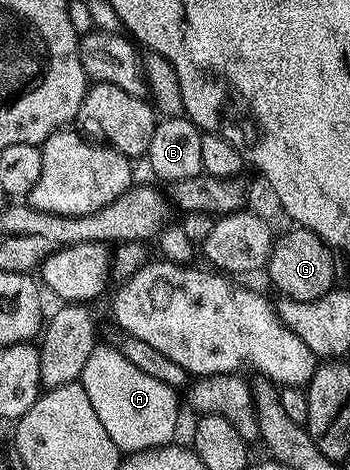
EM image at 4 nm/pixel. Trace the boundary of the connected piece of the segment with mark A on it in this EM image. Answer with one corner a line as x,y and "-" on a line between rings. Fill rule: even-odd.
98,344
87,359
79,378
95,415
99,415
111,443
122,454
138,453
144,449
160,449
174,440
177,433
177,397
178,394
167,383
139,371
131,359
127,359
112,344

